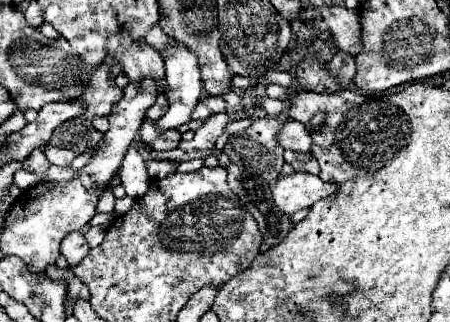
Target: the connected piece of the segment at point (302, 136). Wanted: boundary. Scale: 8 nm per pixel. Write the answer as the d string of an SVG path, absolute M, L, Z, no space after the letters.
M287 119L283 123L281 131L277 133L277 141L281 143L283 149L291 149L291 151L309 153L309 147L311 147L311 135L309 135L307 127L293 119Z

